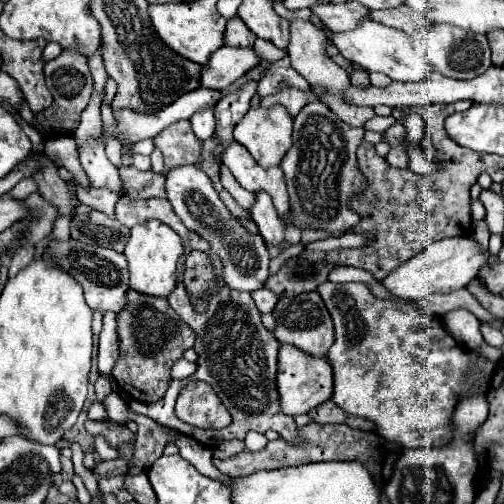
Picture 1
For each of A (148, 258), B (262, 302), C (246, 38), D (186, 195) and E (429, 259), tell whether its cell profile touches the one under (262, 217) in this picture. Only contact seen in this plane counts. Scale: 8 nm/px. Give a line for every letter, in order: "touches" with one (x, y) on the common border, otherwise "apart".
A: apart
B: apart
C: apart
D: touches (262, 238)
E: apart

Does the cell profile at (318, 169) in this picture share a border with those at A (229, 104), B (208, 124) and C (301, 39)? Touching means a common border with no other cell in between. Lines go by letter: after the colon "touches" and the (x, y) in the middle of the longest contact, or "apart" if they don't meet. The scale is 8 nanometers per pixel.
A: apart
B: apart
C: touches (337, 116)

